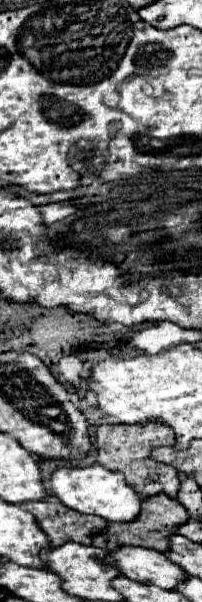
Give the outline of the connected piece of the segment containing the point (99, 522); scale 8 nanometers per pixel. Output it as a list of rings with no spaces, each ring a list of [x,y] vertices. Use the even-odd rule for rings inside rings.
[[[57,504],[57,516],[53,520],[41,520],[39,526],[49,536],[53,548],[61,546],[63,542],[69,542],[69,540],[81,542],[81,544],[91,544],[91,536],[107,530],[107,522],[103,518],[79,514],[75,510],[71,516],[71,510],[65,510],[63,504]]]

